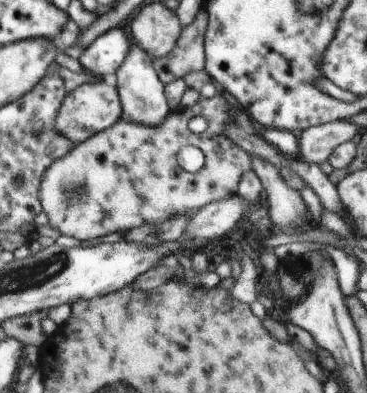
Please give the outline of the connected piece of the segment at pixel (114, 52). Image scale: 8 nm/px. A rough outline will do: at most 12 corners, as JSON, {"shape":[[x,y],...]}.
{"shape":[[112,28],[77,58],[93,77],[112,77],[131,39]]}

